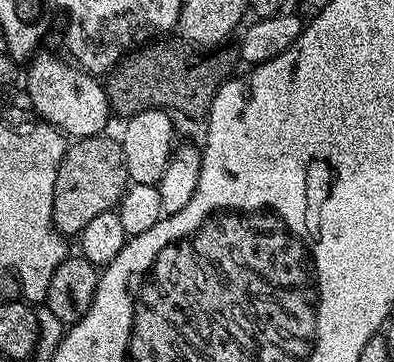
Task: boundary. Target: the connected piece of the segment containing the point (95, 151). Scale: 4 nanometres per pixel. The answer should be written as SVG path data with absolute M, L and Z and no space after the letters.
M100 133L71 141L66 147L66 155L60 160L52 216L58 233L63 236L81 235L84 224L100 216L100 212L114 210L130 182L121 141L117 137L106 137L105 133Z

